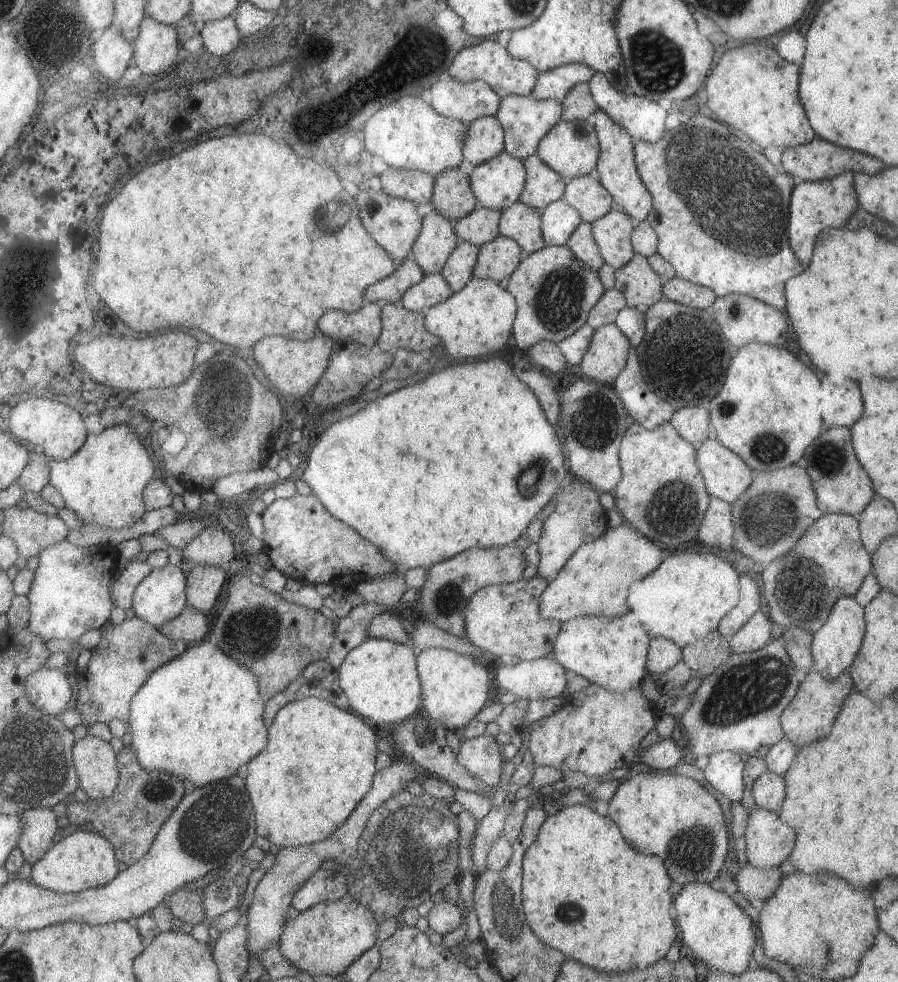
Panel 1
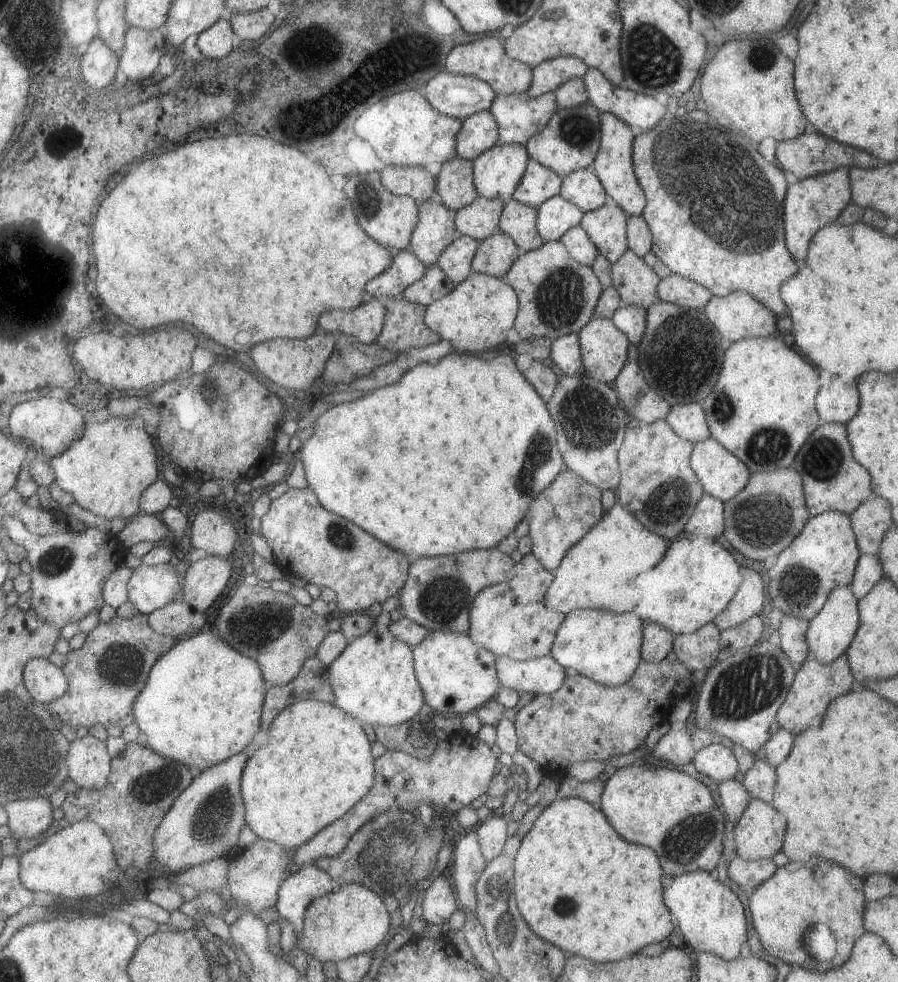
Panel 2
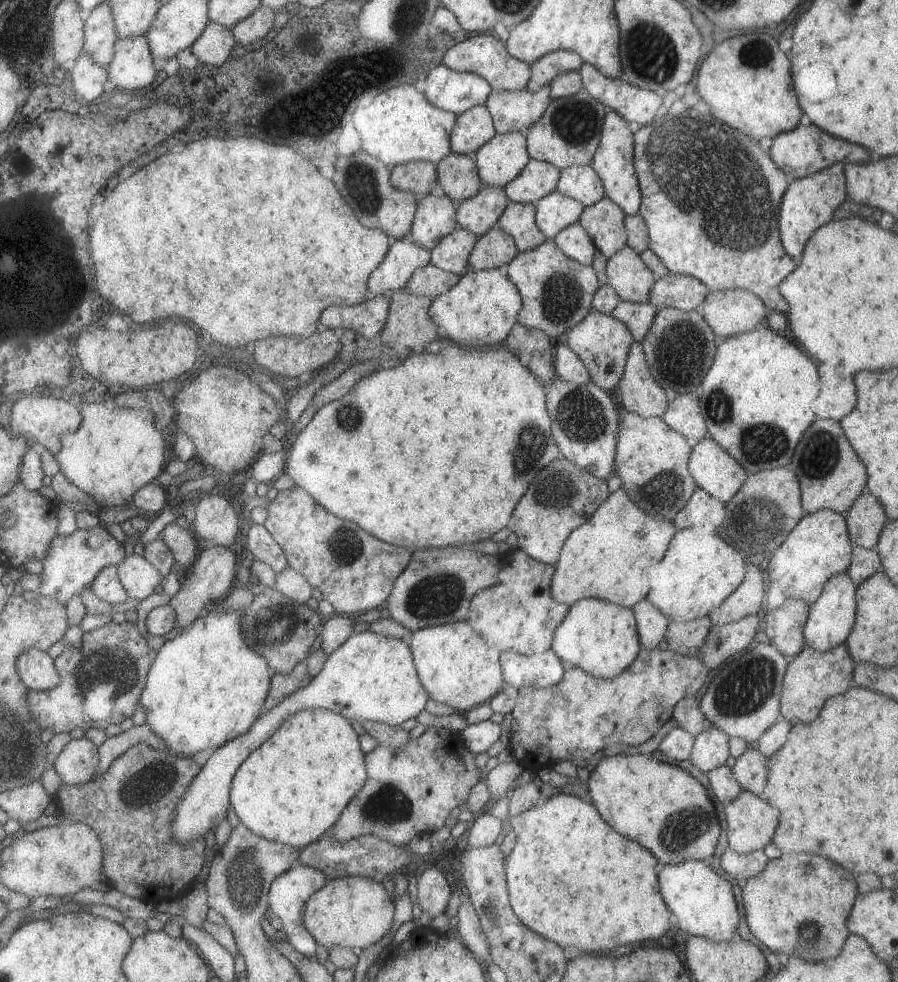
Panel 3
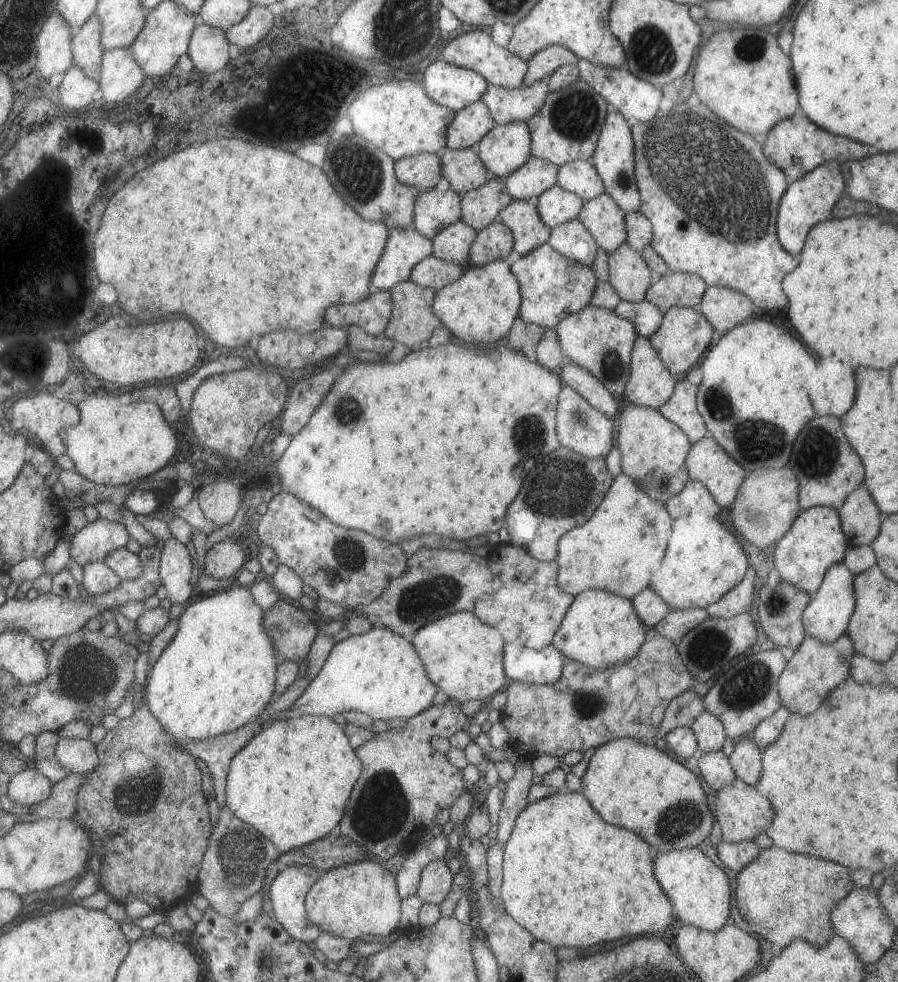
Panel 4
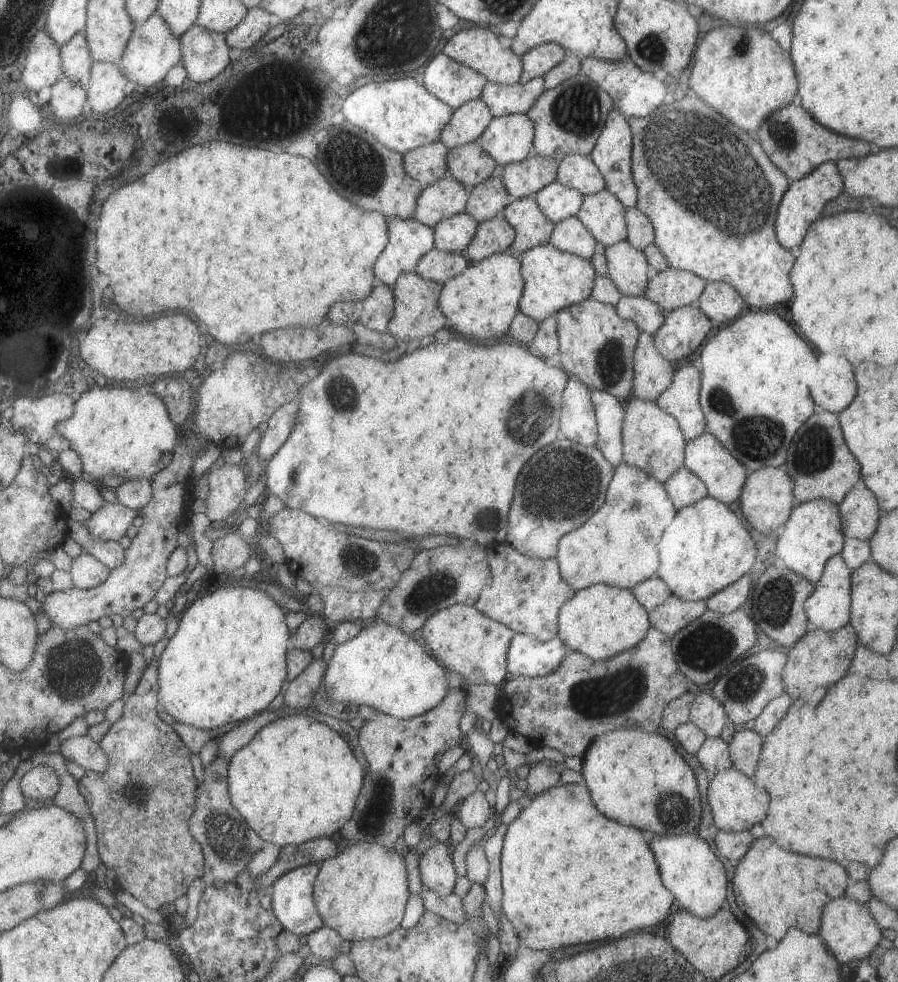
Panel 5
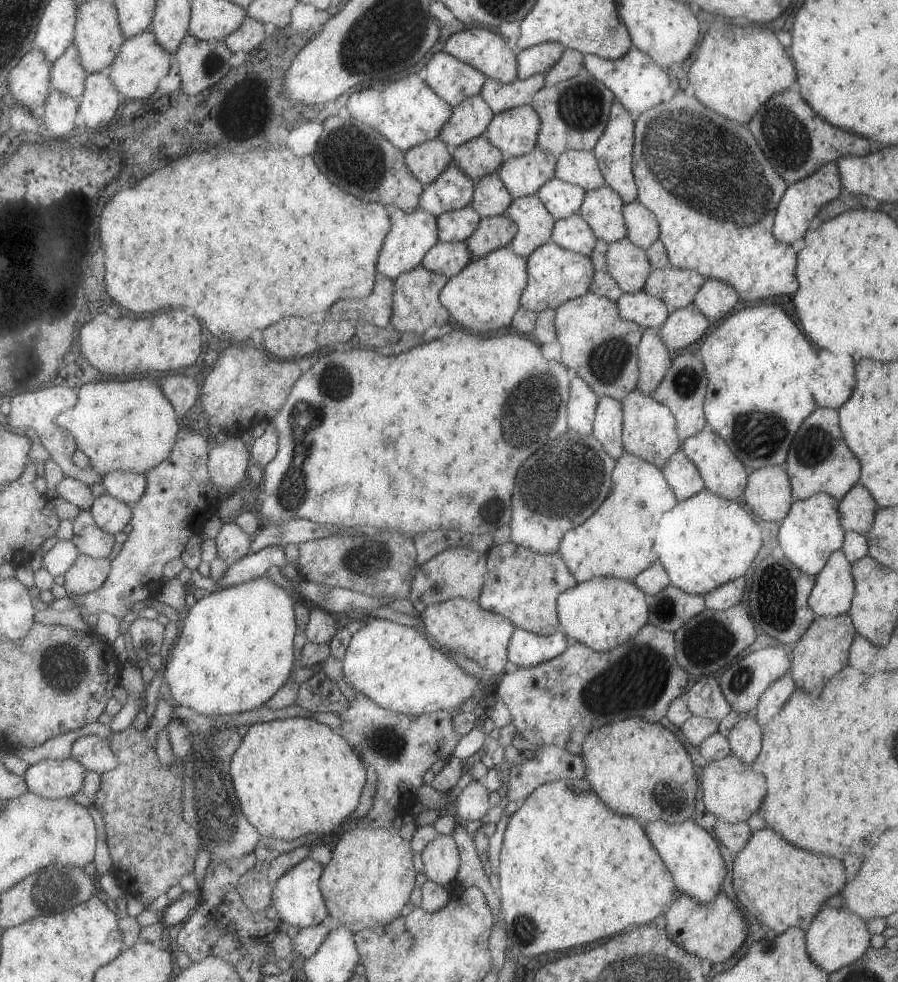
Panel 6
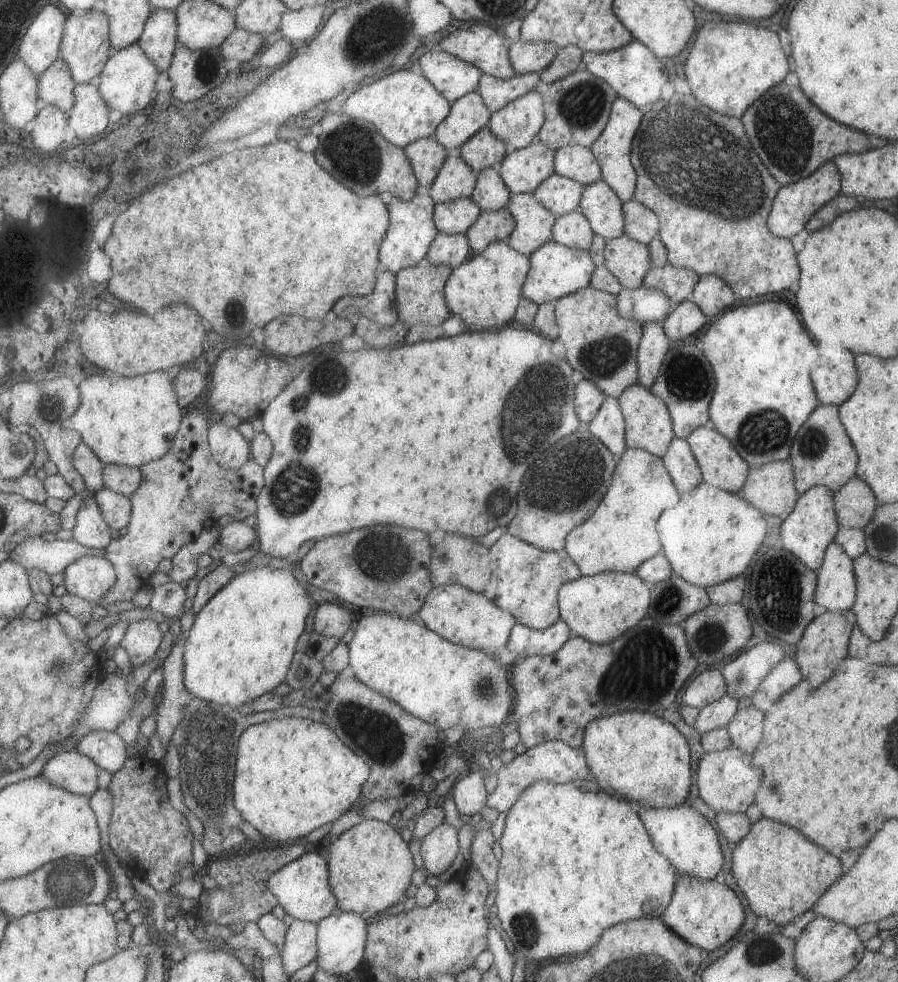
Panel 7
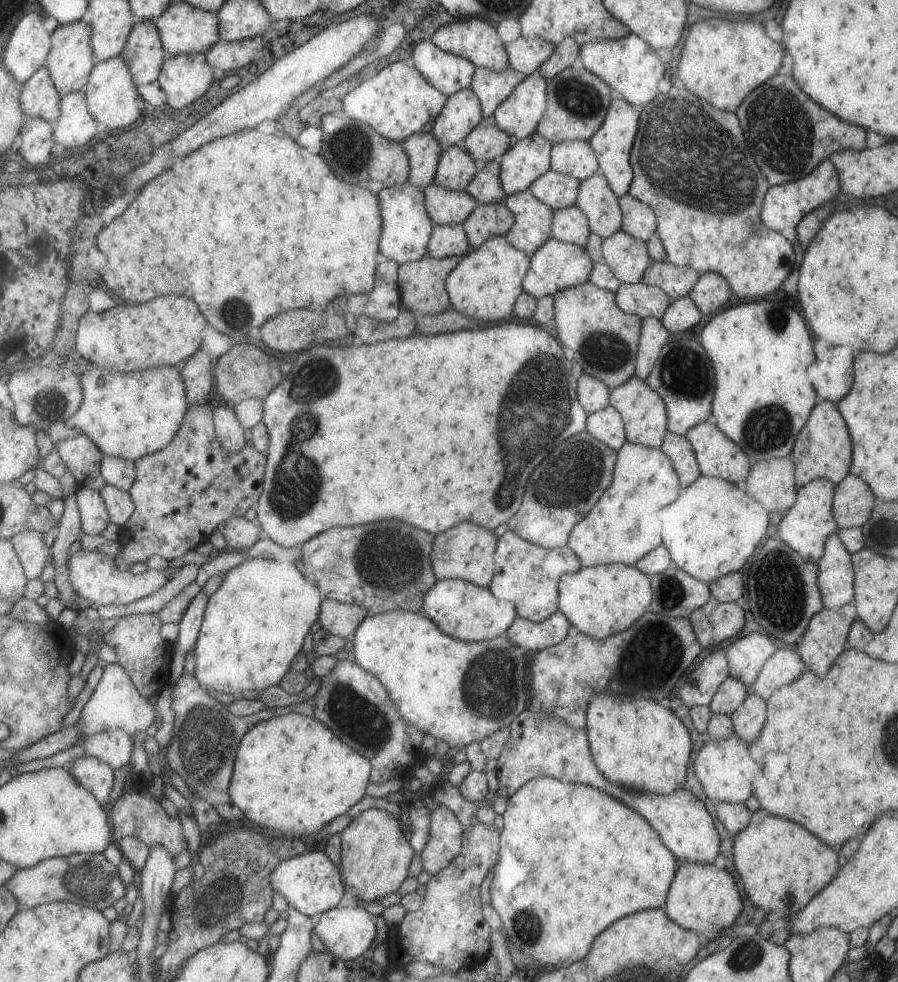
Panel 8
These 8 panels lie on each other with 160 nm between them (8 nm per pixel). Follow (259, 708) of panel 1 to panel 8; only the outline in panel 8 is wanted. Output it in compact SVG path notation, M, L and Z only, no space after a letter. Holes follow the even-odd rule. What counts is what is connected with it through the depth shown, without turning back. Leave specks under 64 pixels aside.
M288 557L278 561L258 558L247 559L248 560L242 564L227 570L219 588L217 588L213 594L207 596L208 601L204 608L200 629L192 648L193 656L195 657L192 675L196 678L196 681L200 686L205 690L209 690L209 692L224 692L225 694L232 694L235 696L237 692L245 692L245 690L247 690L247 692L249 692L249 690L262 691L267 687L278 685L279 680L283 678L283 674L289 671L291 660L295 658L295 654L301 649L305 634L311 632L317 625L320 602L323 598L320 595L320 590L316 587L315 582L311 581L310 578L304 578Z

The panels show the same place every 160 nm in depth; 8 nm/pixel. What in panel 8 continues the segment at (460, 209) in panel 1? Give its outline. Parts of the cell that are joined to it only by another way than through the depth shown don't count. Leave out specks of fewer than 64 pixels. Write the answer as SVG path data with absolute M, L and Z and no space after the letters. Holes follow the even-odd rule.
M493 115L483 117L463 140L463 150L473 160L483 162L498 159L513 142L506 132L499 130Z

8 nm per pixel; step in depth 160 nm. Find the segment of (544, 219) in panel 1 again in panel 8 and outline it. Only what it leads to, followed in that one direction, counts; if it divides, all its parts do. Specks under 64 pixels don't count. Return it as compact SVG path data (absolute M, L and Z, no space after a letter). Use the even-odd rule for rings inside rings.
M549 169L536 178L528 189L539 202L556 211L576 204L579 183L572 176Z

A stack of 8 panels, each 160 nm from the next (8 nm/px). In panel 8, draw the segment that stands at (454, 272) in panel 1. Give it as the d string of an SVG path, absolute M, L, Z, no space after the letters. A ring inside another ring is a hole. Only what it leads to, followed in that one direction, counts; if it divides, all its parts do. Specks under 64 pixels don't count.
M435 184L424 189L424 205L435 225L461 225L478 205L467 192L448 191Z

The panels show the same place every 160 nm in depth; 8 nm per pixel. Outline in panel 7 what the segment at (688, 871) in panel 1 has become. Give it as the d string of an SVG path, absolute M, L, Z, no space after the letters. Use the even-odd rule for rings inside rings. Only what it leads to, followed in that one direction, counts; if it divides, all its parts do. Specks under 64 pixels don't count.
M631 710L587 722L581 748L592 779L609 796L625 798L644 808L669 808L689 797L689 746L677 728L649 712Z

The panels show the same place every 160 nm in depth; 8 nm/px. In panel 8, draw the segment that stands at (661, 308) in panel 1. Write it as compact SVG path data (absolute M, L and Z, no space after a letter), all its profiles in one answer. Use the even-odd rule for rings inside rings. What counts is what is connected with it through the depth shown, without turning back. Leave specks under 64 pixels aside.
M687 296L670 301L660 321L668 333L675 334L683 330L691 329L699 320L702 312Z

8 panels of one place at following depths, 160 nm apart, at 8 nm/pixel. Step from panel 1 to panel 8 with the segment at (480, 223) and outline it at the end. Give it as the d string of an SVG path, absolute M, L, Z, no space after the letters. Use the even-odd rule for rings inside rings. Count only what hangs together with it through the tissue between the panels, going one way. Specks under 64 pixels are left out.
M498 159L485 162L481 168L466 186L466 192L476 201L484 205L493 204L493 202L503 202L506 194L501 188L499 180L500 164Z

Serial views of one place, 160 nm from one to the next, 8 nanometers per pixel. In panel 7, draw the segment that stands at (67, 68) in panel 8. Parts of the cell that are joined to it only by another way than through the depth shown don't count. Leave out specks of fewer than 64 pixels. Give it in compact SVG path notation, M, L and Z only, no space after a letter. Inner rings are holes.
M105 11L73 12L69 14L64 42L60 56L69 63L77 84L97 82L104 71L105 65L112 57L109 15Z

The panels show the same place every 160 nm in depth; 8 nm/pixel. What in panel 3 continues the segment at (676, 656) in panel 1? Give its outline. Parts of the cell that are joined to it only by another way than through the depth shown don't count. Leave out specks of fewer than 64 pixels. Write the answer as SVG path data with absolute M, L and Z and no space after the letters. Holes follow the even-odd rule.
M645 599L632 606L641 649L657 649L664 646L664 636L669 619L663 616Z

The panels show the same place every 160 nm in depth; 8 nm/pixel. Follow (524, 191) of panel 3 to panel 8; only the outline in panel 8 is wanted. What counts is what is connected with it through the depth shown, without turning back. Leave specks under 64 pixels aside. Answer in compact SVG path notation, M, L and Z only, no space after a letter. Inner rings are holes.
M537 132L521 140L513 140L511 146L498 158L499 180L506 195L527 190L529 185L550 169L550 147L552 144Z

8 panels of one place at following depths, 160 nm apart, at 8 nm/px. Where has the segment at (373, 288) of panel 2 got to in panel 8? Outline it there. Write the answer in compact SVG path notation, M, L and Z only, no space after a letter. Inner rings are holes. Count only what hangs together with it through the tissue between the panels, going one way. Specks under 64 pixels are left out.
M408 182L401 186L383 187L377 194L382 218L378 252L398 265L418 261L426 253L434 225L424 205L424 189Z

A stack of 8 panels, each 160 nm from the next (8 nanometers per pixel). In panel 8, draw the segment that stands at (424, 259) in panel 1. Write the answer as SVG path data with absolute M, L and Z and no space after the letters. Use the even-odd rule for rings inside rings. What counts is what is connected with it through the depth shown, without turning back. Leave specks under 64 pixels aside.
M456 145L448 146L442 149L442 153L438 158L436 166L436 173L433 184L439 188L447 189L448 191L466 192L466 186L475 174L475 164L473 159L462 149L459 149Z

